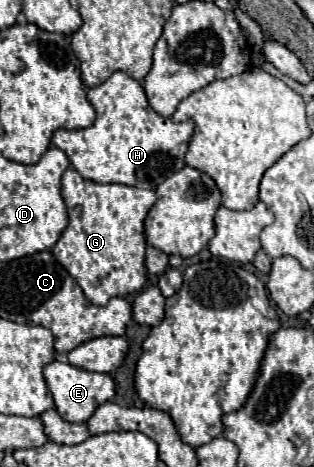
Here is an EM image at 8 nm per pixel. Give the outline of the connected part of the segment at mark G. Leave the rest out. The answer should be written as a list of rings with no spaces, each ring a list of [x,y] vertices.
[[[74,168],[62,176],[62,196],[68,208],[70,224],[54,244],[54,258],[76,278],[86,298],[104,306],[114,296],[132,296],[146,282],[146,238],[144,220],[156,204],[154,190],[98,184],[82,178]]]

